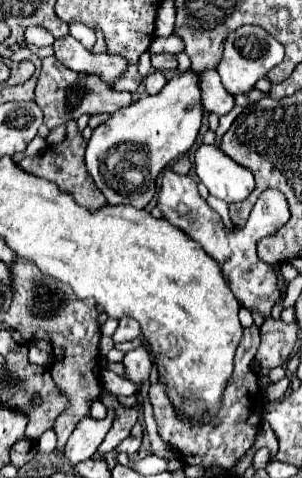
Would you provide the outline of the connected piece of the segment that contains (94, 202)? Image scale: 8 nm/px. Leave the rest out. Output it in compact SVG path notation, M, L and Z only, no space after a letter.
M76 121L66 123L66 127L68 127L68 135L66 135L66 139L64 139L60 145L48 147L40 157L26 157L26 159L18 161L18 167L24 169L24 171L30 173L30 175L36 175L36 177L42 177L42 179L46 179L46 181L56 183L58 189L74 195L74 201L80 203L82 207L86 207L88 211L98 211L98 207L104 207L104 205L106 205L106 199L104 199L104 195L96 189L94 181L90 179L90 175L88 175L88 171L86 171L86 165L84 165L86 141L82 139L82 135L80 135L78 129L76 129Z

